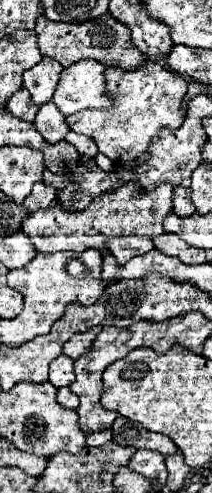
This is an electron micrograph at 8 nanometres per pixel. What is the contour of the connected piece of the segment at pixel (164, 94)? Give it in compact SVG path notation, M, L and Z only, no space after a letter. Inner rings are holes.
M147 61L137 69L111 65L105 69L105 85L107 95L111 97L109 109L79 111L75 115L67 115L65 119L71 131L93 139L99 151L107 155L113 163L133 161L135 157L141 157L147 151L151 137L159 129L179 129L185 119L183 99L187 95L187 81L155 61Z

